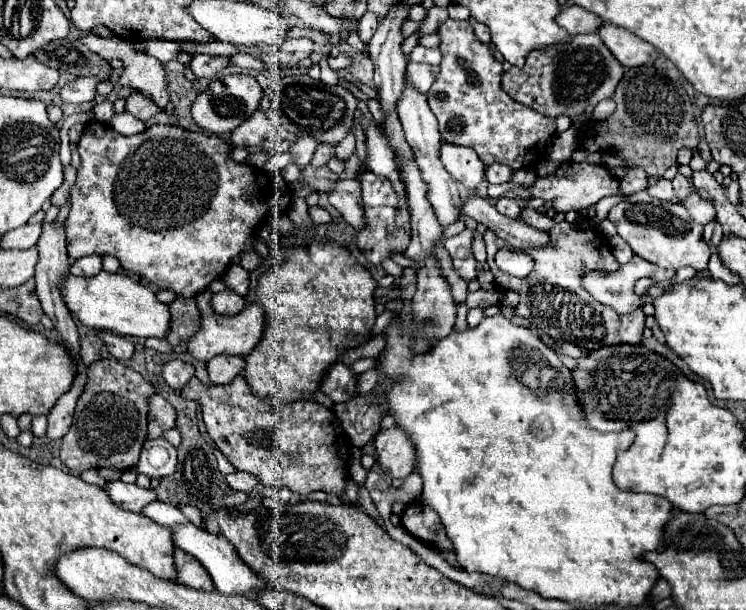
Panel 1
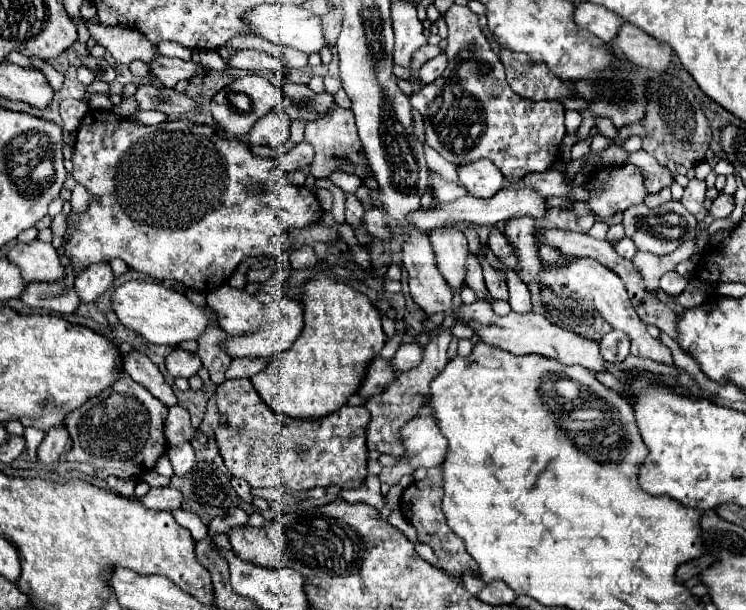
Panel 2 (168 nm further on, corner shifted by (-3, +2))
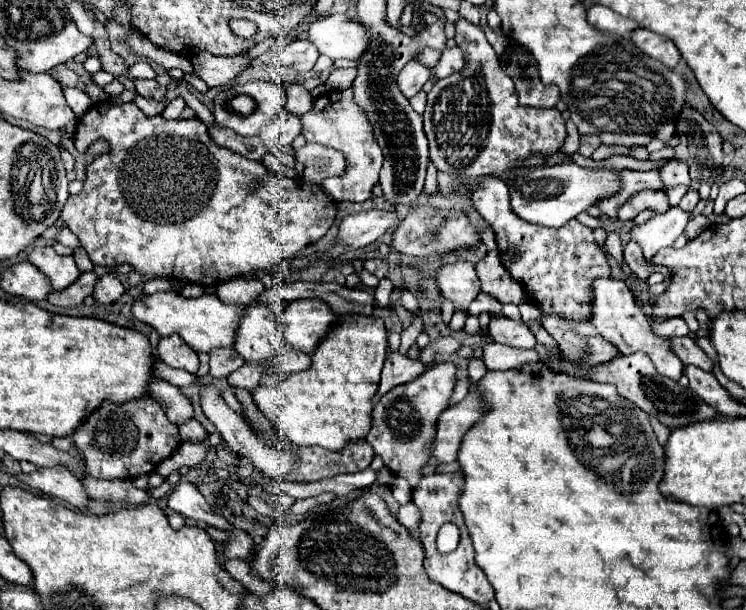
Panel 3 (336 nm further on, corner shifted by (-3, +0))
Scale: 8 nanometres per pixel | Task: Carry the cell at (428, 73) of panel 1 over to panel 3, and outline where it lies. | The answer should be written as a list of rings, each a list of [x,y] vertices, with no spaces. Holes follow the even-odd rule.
[[[449,48],[449,50],[443,50],[441,54],[441,60],[437,62],[435,66],[435,78],[441,80],[441,78],[447,78],[451,76],[453,72],[459,72],[465,64],[465,58],[461,54],[459,48]]]

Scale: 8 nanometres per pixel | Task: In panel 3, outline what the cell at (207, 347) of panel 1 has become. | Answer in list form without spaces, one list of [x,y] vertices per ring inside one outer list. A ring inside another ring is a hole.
[[[317,298],[293,300],[285,306],[281,316],[285,346],[305,354],[315,350],[317,342],[327,334],[329,326],[337,320],[329,306]]]

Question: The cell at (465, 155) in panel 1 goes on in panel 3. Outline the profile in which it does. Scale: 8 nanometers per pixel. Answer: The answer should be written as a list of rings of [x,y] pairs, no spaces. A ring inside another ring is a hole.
[[[481,176],[477,180],[477,184],[473,186],[471,196],[473,196],[471,200],[473,200],[477,212],[491,224],[491,228],[497,234],[497,246],[499,246],[505,268],[511,272],[511,276],[515,280],[519,280],[523,284],[523,288],[533,296],[533,300],[543,304],[545,312],[559,312],[561,316],[571,318],[571,320],[589,320],[589,316],[591,316],[591,282],[593,282],[593,278],[611,274],[605,252],[595,244],[593,230],[583,226],[577,220],[569,220],[563,228],[547,228],[547,226],[523,222],[521,218],[517,218],[511,212],[507,184],[503,178],[497,178],[497,176],[485,176],[485,178]]]

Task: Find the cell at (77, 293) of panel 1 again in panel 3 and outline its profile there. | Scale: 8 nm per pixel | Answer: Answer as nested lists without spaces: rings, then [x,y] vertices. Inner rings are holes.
[[[157,292],[133,302],[133,318],[149,324],[161,338],[179,334],[195,352],[209,352],[213,348],[225,348],[233,344],[237,322],[245,306],[223,304],[215,294],[203,294],[199,298],[185,298],[177,292]]]

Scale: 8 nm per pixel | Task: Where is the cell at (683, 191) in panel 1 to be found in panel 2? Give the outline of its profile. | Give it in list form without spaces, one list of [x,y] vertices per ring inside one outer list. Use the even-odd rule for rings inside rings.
[[[691,178],[687,188],[685,188],[685,194],[681,198],[681,204],[687,208],[687,212],[691,212],[699,224],[703,222],[703,216],[705,216],[705,182],[703,180],[697,180],[697,178]]]

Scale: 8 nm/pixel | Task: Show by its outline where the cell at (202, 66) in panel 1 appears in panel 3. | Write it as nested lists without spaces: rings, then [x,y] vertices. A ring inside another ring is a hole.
[[[307,40],[289,42],[285,48],[279,50],[279,62],[283,66],[295,68],[297,72],[309,72],[317,62],[317,48]]]

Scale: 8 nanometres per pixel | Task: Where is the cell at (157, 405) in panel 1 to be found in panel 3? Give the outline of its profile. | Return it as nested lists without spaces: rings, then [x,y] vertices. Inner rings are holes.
[[[187,420],[179,424],[179,438],[181,442],[191,442],[191,444],[201,444],[207,440],[207,430],[197,422],[197,420]]]

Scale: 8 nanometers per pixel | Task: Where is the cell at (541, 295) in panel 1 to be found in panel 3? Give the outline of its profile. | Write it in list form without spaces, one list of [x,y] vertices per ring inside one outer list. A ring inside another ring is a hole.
[[[595,278],[593,280],[593,310],[591,310],[591,324],[597,328],[597,332],[611,344],[619,348],[621,354],[633,354],[633,352],[645,352],[651,362],[655,364],[657,372],[671,378],[679,380],[683,374],[683,362],[673,354],[669,348],[667,338],[655,336],[649,330],[649,318],[643,314],[643,310],[637,306],[631,290],[615,278]]]

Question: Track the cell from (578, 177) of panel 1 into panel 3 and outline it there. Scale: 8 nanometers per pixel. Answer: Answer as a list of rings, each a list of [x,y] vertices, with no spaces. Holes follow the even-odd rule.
[[[645,188],[645,190],[633,194],[619,208],[619,220],[633,220],[645,208],[655,208],[655,212],[665,212],[669,208],[667,194],[663,190],[651,190],[651,188]]]

